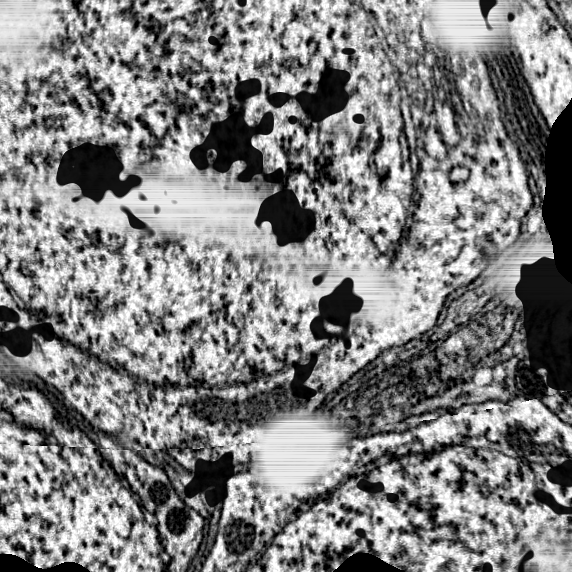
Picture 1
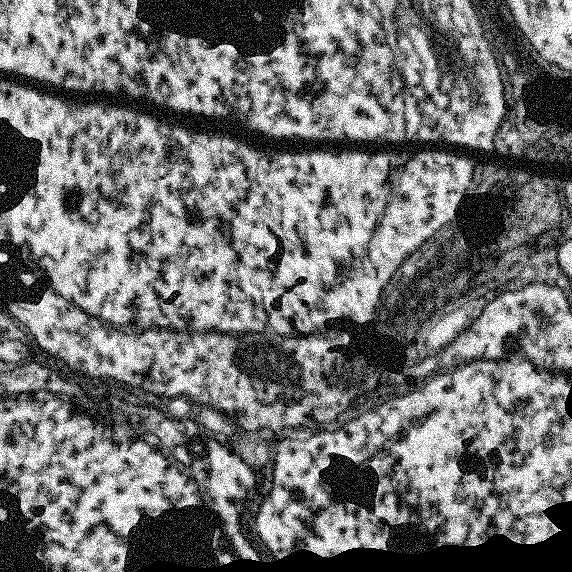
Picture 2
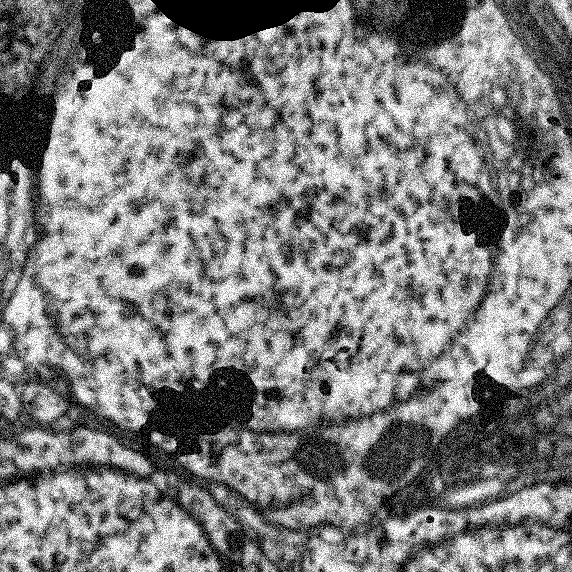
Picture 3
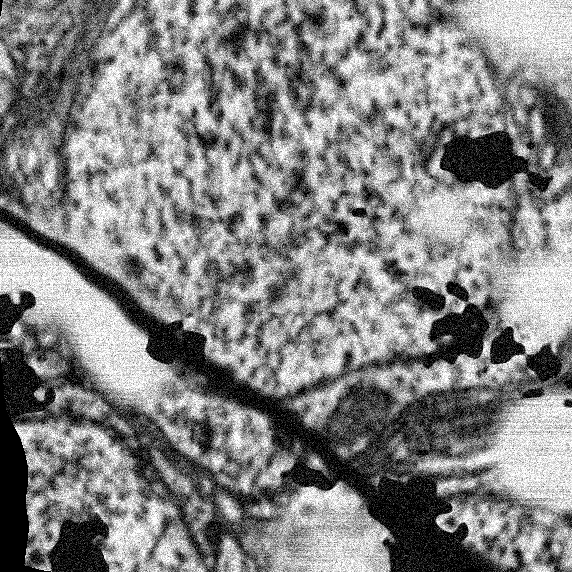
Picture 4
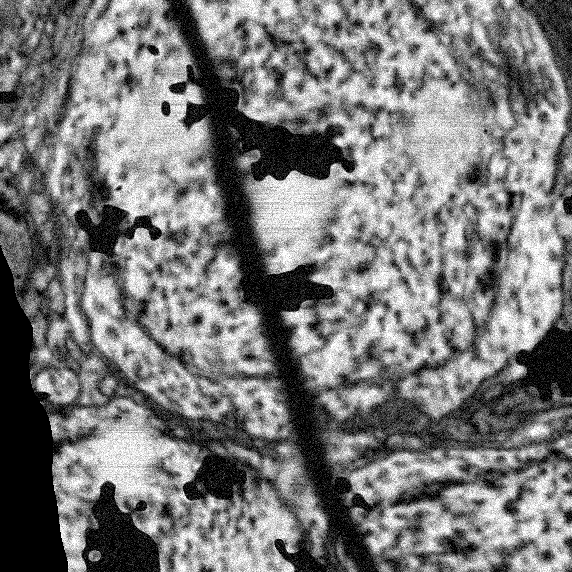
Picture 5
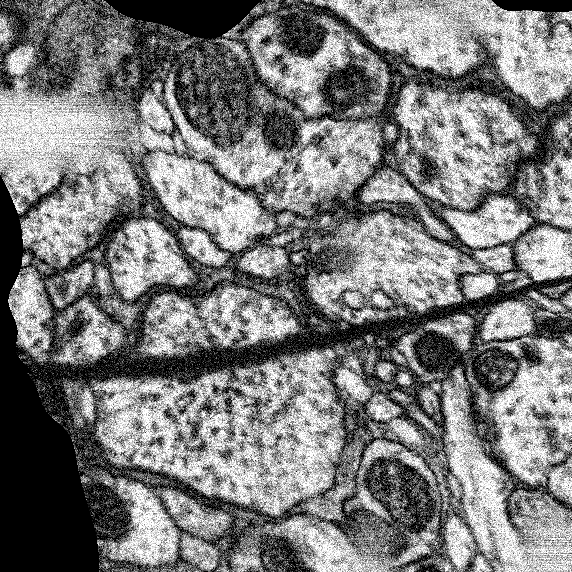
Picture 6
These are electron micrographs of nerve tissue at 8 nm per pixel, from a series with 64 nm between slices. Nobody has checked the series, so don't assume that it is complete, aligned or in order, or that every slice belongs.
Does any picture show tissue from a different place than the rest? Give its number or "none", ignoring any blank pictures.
6

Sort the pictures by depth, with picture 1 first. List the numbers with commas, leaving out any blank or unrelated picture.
1, 3, 4, 2, 5

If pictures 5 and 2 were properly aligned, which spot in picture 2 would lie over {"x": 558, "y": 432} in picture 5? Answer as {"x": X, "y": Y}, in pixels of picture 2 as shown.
{"x": 448, "y": 335}

